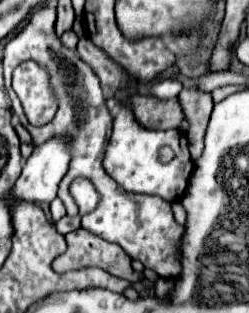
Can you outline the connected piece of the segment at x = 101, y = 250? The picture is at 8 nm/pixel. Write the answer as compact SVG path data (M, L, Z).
M74 230L66 234L66 242L68 250L52 264L56 272L100 266L106 272L112 272L114 276L128 282L138 282L142 278L142 272L136 272L132 268L132 258L118 244L106 242L88 230Z

